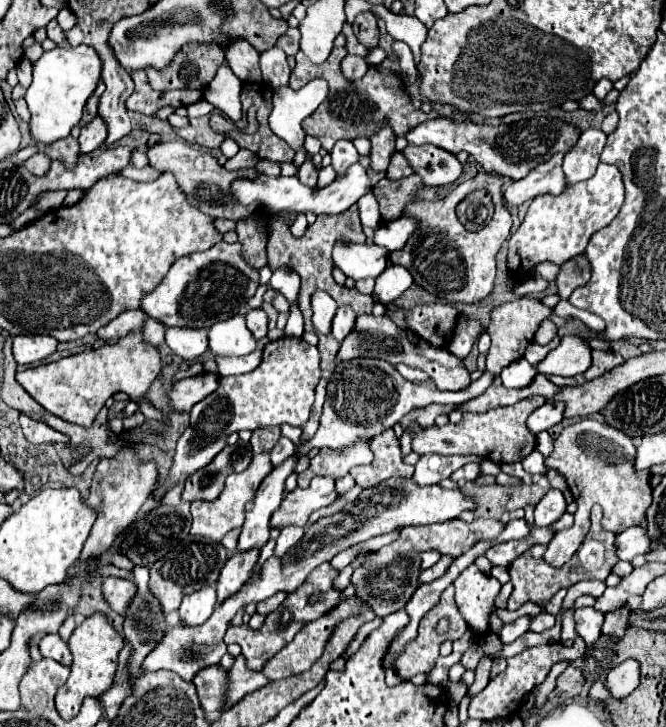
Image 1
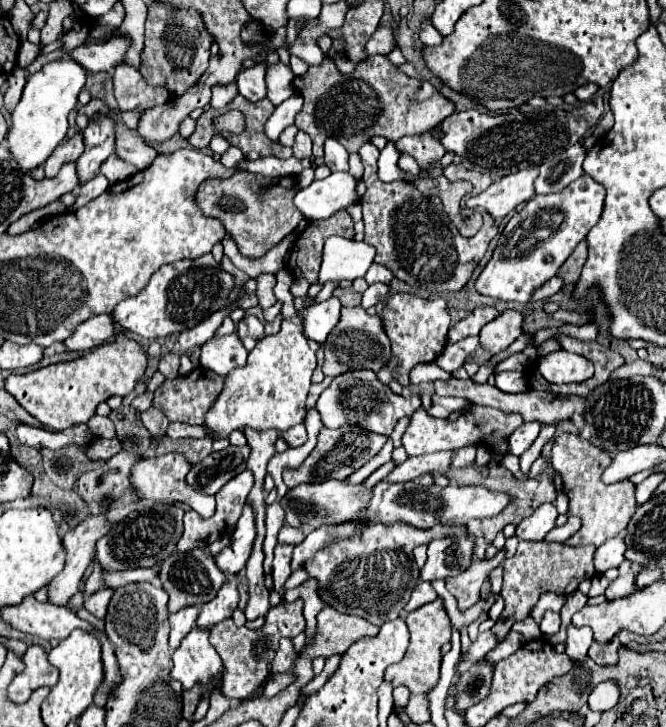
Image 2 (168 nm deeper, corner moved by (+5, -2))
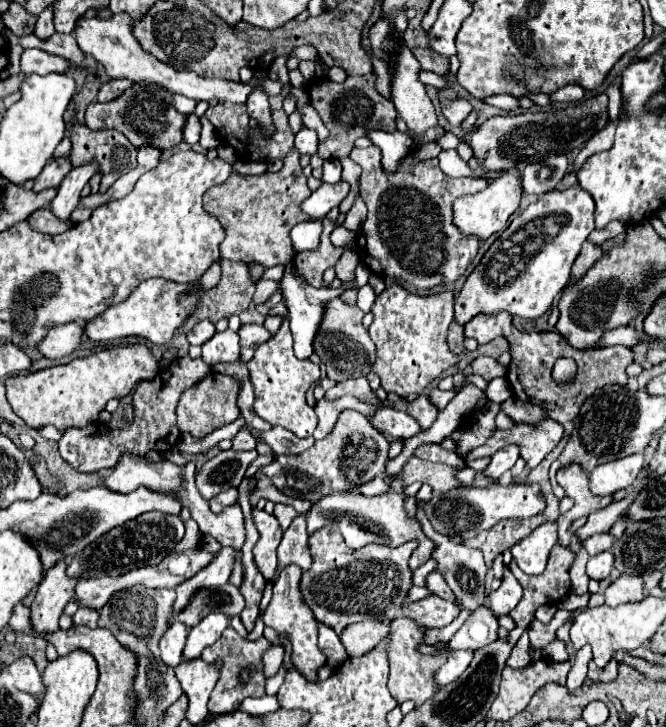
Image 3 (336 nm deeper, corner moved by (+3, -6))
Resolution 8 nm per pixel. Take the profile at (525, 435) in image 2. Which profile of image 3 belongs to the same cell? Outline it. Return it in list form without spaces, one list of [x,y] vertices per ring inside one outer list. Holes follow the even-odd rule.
[[[514,444],[500,448],[500,450],[492,456],[490,464],[482,470],[482,474],[484,474],[486,478],[498,480],[504,472],[508,472],[508,470],[514,466],[514,462],[516,462],[518,456],[520,456],[520,454],[518,454],[518,446],[514,446]]]

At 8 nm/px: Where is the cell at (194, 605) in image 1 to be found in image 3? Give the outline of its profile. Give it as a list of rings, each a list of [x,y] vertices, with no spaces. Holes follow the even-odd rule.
[[[174,622],[166,634],[160,638],[160,660],[170,666],[176,668],[182,662],[182,650],[186,644],[186,636],[188,636],[188,628],[182,622]]]

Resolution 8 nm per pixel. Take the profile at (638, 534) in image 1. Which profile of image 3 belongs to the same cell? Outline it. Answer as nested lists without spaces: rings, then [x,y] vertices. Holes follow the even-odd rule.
[[[600,552],[598,556],[592,556],[586,564],[586,574],[592,578],[592,580],[604,580],[610,576],[612,572],[612,566],[614,564],[614,556],[612,552]]]

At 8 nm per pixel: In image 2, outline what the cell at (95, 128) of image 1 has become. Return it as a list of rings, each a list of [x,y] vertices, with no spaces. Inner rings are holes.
[[[74,134],[70,140],[62,142],[52,154],[50,154],[50,160],[46,160],[44,168],[46,168],[46,178],[52,178],[58,174],[60,166],[64,162],[70,162],[70,160],[78,160],[78,156],[82,154],[82,134]]]

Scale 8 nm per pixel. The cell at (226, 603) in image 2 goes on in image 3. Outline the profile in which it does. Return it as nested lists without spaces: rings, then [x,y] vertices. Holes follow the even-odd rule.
[[[208,614],[206,618],[202,618],[200,624],[196,624],[188,632],[188,640],[184,646],[184,660],[200,658],[202,650],[212,642],[216,642],[228,624],[230,624],[230,618],[224,614]]]

